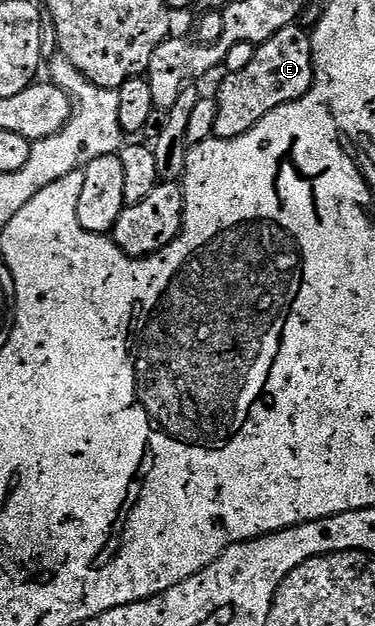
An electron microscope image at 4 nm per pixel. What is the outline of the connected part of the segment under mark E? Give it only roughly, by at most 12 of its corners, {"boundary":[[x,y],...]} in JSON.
{"boundary":[[295,22],[255,47],[216,93],[214,136],[240,138],[314,85]]}

